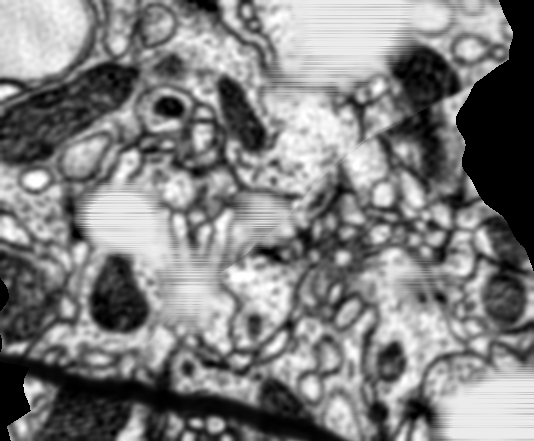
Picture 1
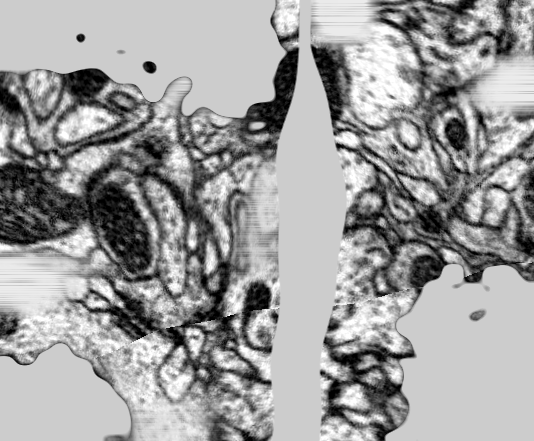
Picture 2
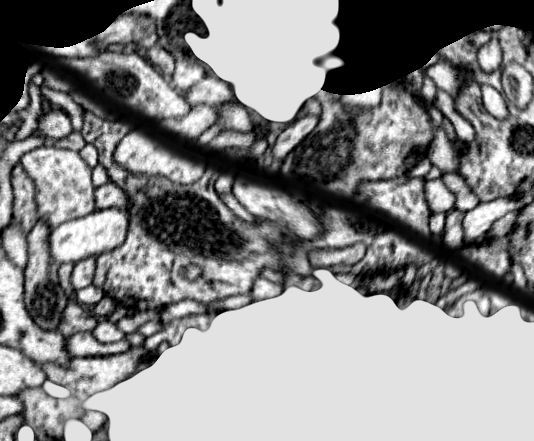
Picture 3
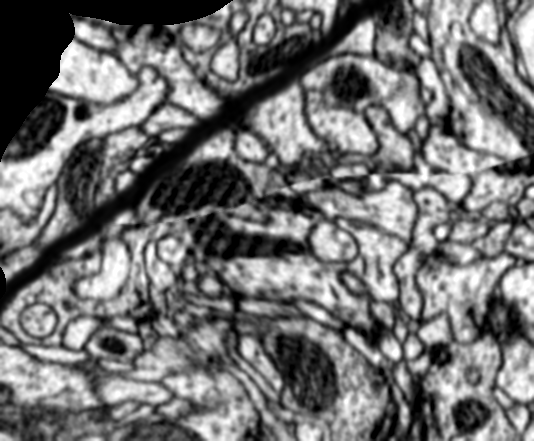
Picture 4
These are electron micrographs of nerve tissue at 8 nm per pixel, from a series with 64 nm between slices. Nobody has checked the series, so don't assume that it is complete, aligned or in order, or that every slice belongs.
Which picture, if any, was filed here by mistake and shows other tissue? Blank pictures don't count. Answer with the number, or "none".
none

